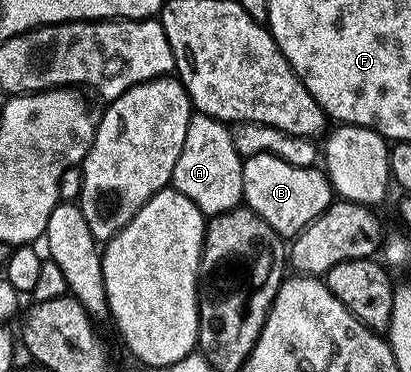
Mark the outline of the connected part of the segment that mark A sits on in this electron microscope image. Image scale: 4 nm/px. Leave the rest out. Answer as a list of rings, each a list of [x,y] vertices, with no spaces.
[[[192,114],[189,129],[185,129],[185,145],[181,145],[181,157],[173,165],[170,186],[185,193],[193,205],[205,217],[220,215],[243,203],[243,161],[233,145],[231,127],[224,120],[211,115]]]

